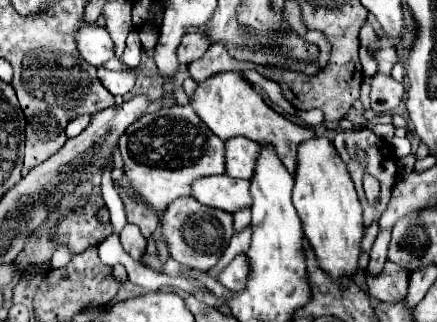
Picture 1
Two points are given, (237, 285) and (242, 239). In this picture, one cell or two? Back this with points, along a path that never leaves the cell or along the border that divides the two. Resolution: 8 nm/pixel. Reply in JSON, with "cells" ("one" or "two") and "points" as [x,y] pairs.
{"cells":"two","points":[[216,278],[236,258],[236,255],[245,254]]}

